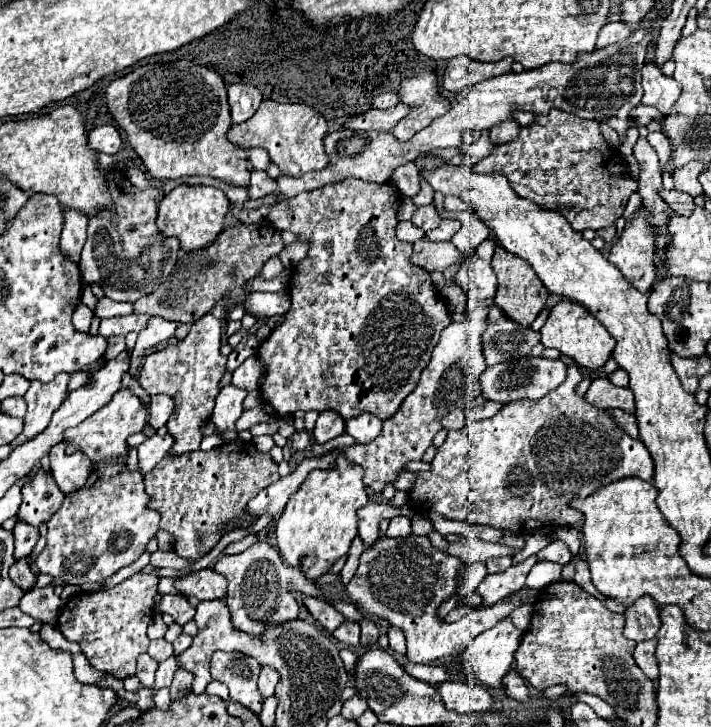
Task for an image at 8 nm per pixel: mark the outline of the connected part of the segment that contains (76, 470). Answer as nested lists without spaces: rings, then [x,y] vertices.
[[[66,442],[60,446],[54,446],[50,450],[50,468],[56,484],[64,494],[70,494],[78,488],[82,488],[90,476],[92,464],[88,456],[82,454],[82,450],[76,450],[74,454],[66,454]]]

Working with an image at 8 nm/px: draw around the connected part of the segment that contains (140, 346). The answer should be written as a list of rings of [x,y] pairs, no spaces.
[[[158,316],[150,318],[146,328],[138,332],[138,340],[136,340],[136,346],[132,350],[132,366],[130,366],[132,376],[138,374],[138,368],[142,364],[142,358],[146,356],[146,352],[150,348],[166,342],[168,338],[172,338],[176,328],[178,328],[178,322],[170,322],[170,320],[164,320],[164,318],[158,318]]]

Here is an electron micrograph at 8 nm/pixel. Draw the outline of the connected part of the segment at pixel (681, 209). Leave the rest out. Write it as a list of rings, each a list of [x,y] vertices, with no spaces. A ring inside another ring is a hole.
[[[662,188],[658,194],[662,194],[662,200],[670,206],[670,210],[674,210],[680,216],[688,216],[692,212],[692,208],[694,208],[694,202],[692,202],[690,194],[686,194],[686,192]]]

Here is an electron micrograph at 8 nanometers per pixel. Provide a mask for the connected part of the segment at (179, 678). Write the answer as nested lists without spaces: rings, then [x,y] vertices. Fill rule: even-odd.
[[[178,670],[174,674],[174,680],[170,684],[170,698],[176,700],[176,698],[182,698],[190,692],[190,686],[192,686],[192,680],[194,680],[194,674],[186,672],[186,670]]]

